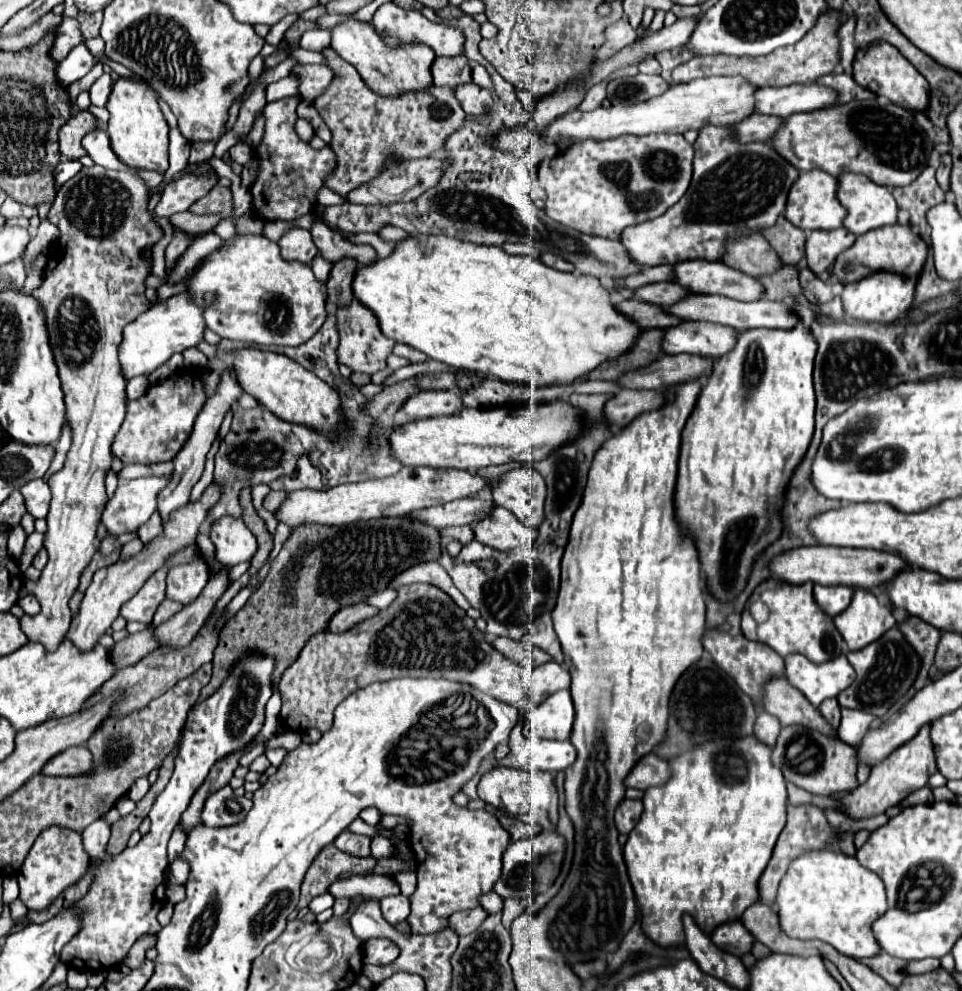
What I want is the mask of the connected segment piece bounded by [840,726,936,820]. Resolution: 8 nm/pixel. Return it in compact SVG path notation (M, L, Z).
M924 726L910 742L896 748L886 760L874 764L868 780L864 784L860 784L856 790L852 790L840 798L840 804L842 804L840 812L850 816L852 820L872 818L872 816L884 814L888 808L902 802L908 794L926 786L930 774L936 772L936 758L934 758L934 748L930 742L930 730L928 728L930 726Z

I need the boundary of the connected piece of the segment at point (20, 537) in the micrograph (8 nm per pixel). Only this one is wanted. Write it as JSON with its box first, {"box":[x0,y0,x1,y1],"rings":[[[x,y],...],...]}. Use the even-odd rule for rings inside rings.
{"box":[8,528,26,560],"rings":[[[16,528],[16,530],[12,532],[10,540],[8,540],[8,554],[10,554],[10,558],[16,558],[16,560],[20,558],[22,548],[24,548],[24,540],[26,540],[24,530],[22,530],[22,528]]]}

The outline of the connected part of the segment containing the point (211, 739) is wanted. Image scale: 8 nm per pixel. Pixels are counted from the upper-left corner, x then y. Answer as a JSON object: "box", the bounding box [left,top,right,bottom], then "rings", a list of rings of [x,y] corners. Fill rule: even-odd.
{"box":[60,654,272,972],"rings":[[[248,654],[230,670],[226,682],[206,702],[190,710],[184,728],[184,738],[180,742],[180,752],[176,756],[174,774],[150,810],[150,832],[134,848],[126,848],[118,856],[110,856],[106,847],[109,841],[107,829],[111,826],[104,820],[92,822],[82,832],[86,852],[90,854],[90,858],[100,858],[102,862],[96,870],[96,878],[88,894],[80,902],[84,928],[62,950],[60,960],[66,966],[84,972],[100,968],[106,970],[122,962],[140,936],[158,934],[162,930],[156,920],[156,914],[166,904],[166,844],[182,812],[188,808],[190,798],[206,780],[212,766],[228,754],[244,750],[252,740],[258,738],[264,726],[264,706],[272,696],[272,670],[272,658]]]}

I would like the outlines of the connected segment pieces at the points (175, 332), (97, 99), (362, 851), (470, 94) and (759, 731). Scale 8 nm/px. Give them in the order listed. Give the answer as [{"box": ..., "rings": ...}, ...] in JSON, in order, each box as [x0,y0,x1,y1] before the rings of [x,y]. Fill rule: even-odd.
[{"box":[120,292,214,380],"rings":[[[182,292],[154,304],[148,312],[144,312],[140,318],[128,324],[124,328],[124,340],[120,344],[120,362],[126,380],[138,374],[154,372],[172,354],[184,352],[186,348],[196,346],[200,340],[204,340],[206,322],[202,320],[202,312],[206,312],[206,306],[210,306],[210,302],[214,302],[214,294],[206,294],[206,304],[196,306],[194,298],[190,298],[190,292]]]},{"box":[90,74,114,106],"rings":[[[102,74],[94,82],[94,86],[90,88],[90,98],[92,98],[92,104],[94,106],[106,106],[108,96],[110,96],[110,90],[112,90],[112,84],[114,84],[114,80],[112,80],[110,74]]]},{"box":[334,832,370,856],"rings":[[[342,832],[336,840],[334,840],[334,846],[344,850],[344,852],[350,852],[354,856],[370,856],[370,838],[368,836],[362,836],[362,834],[354,834],[354,832]]]},{"box":[456,84,494,116],"rings":[[[476,84],[458,86],[456,88],[456,98],[460,100],[464,112],[472,114],[472,116],[486,114],[490,110],[490,106],[494,104],[492,92],[490,90],[480,90],[480,86],[476,86]]]},{"box":[754,712,782,748],"rings":[[[768,712],[758,714],[756,726],[754,726],[754,738],[758,738],[760,742],[766,742],[766,746],[774,748],[774,742],[778,738],[780,730],[782,730],[782,724],[778,722],[778,718],[774,718]]]}]

